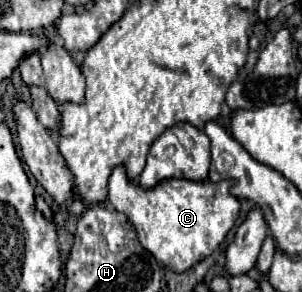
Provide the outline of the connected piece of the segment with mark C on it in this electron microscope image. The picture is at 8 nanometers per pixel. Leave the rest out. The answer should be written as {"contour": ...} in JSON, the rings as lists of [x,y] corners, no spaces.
{"contour":[[[117,167],[117,169],[113,169],[111,179],[109,179],[109,201],[113,203],[115,211],[123,213],[129,219],[129,223],[133,223],[141,245],[161,265],[165,265],[173,273],[183,273],[183,271],[191,269],[193,265],[197,265],[207,255],[211,255],[223,243],[225,235],[233,229],[233,225],[239,217],[239,209],[241,209],[241,201],[235,195],[231,195],[233,185],[235,185],[233,179],[223,179],[217,183],[189,181],[189,179],[167,179],[167,181],[159,183],[157,187],[153,187],[151,191],[143,191],[139,185],[129,183],[123,167]]]}

